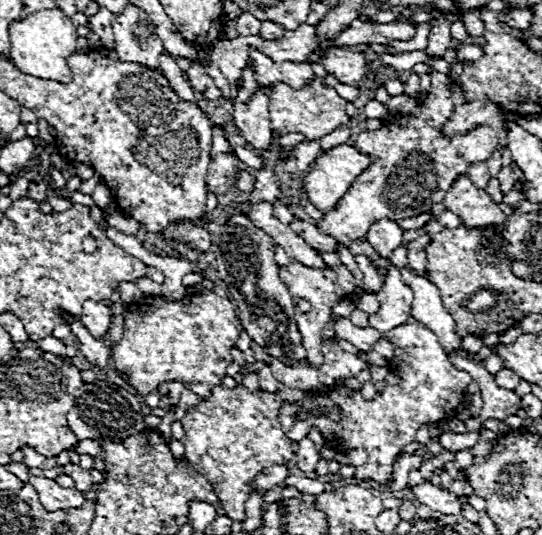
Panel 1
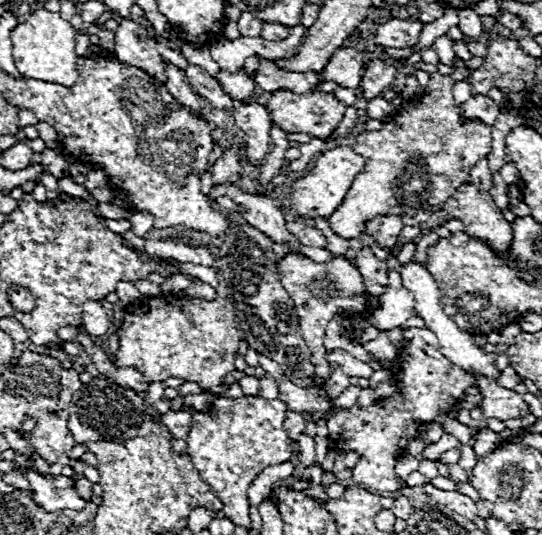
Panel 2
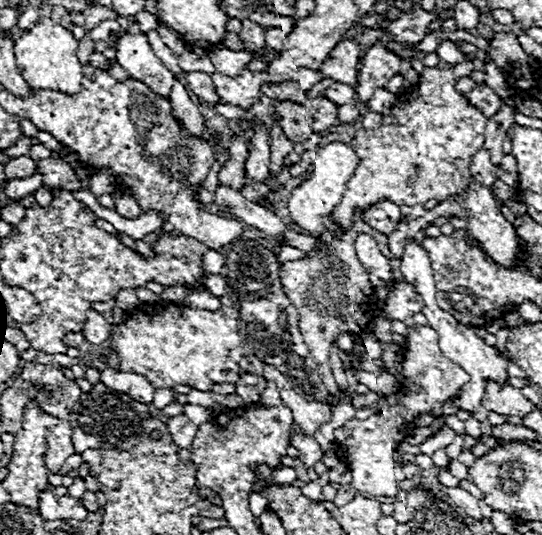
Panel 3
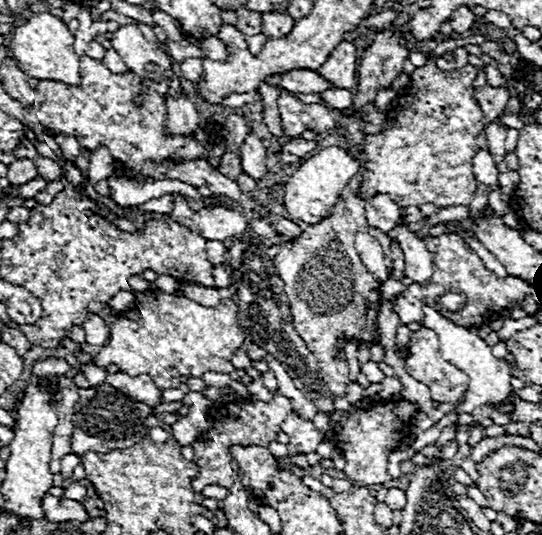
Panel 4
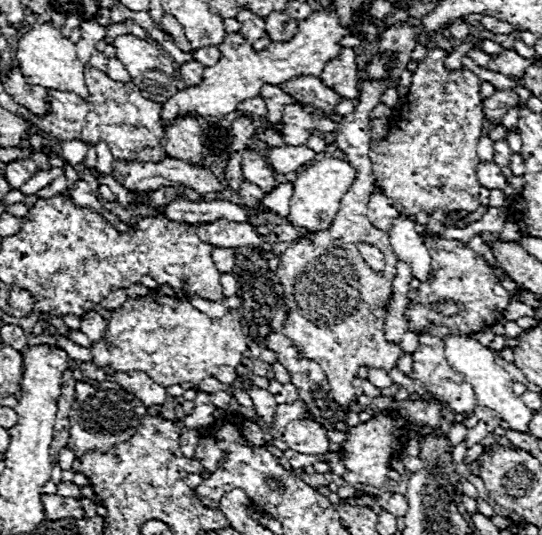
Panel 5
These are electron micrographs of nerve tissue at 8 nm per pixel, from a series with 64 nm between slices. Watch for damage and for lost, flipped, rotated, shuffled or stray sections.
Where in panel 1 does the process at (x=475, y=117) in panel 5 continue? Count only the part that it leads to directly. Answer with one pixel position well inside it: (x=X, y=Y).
(x=413, y=166)

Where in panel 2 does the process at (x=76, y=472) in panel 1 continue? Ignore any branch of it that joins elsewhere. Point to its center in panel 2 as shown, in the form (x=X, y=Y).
(x=82, y=485)

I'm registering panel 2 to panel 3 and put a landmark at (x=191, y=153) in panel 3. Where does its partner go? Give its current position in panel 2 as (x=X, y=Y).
(x=189, y=146)

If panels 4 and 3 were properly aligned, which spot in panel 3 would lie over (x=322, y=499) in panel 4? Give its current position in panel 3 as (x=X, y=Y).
(x=326, y=512)

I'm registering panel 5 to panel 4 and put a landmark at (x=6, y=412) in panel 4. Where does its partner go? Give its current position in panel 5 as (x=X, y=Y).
(x=4, y=406)

